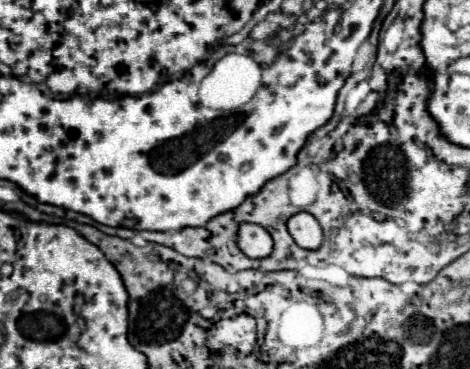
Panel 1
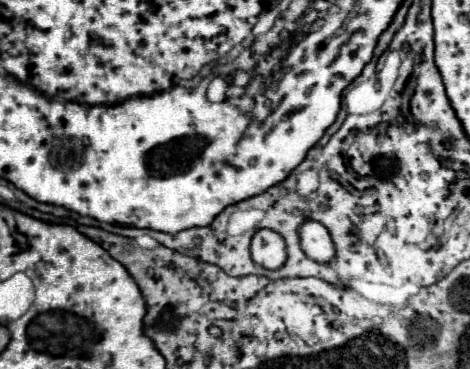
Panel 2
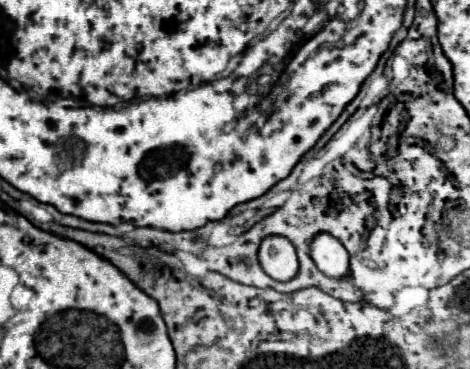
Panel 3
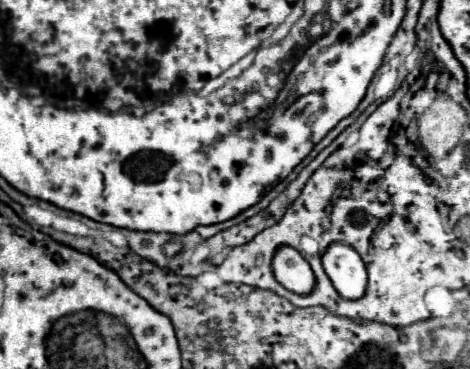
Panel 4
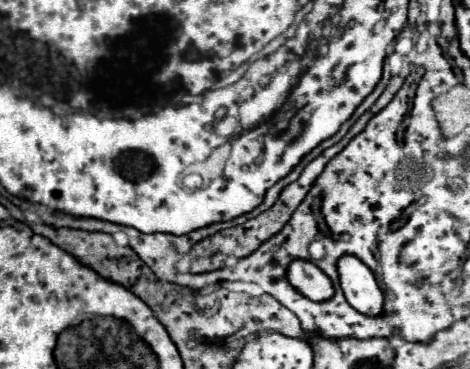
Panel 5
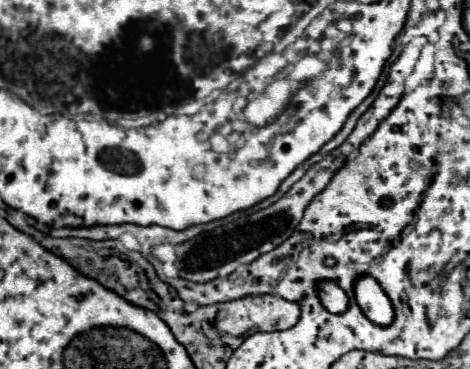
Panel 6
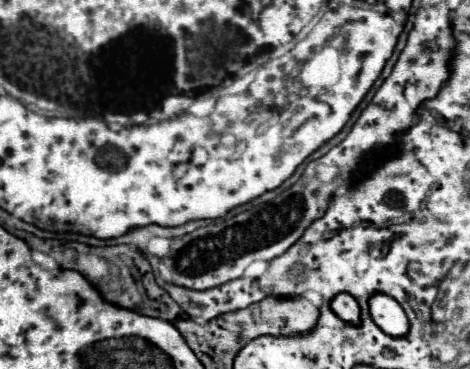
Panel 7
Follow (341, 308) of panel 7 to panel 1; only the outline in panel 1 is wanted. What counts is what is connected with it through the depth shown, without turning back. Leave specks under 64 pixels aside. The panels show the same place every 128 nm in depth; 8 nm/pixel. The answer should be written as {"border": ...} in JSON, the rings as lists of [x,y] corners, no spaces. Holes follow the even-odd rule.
{"border":[[[240,224],[238,246],[248,258],[264,258],[272,254],[274,240],[268,230],[258,224]]]}

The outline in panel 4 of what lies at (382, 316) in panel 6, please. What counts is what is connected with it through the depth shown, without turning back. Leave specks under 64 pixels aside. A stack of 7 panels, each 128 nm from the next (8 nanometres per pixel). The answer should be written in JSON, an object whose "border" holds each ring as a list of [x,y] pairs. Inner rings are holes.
{"border":[[[332,244],[322,256],[326,274],[338,294],[346,300],[360,300],[368,288],[368,274],[358,252],[346,244]]]}

